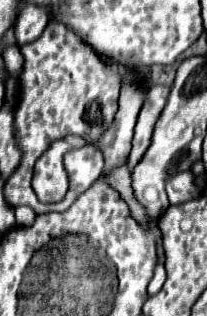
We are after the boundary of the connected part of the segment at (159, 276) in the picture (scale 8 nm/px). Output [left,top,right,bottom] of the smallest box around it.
[147,264,165,296]

